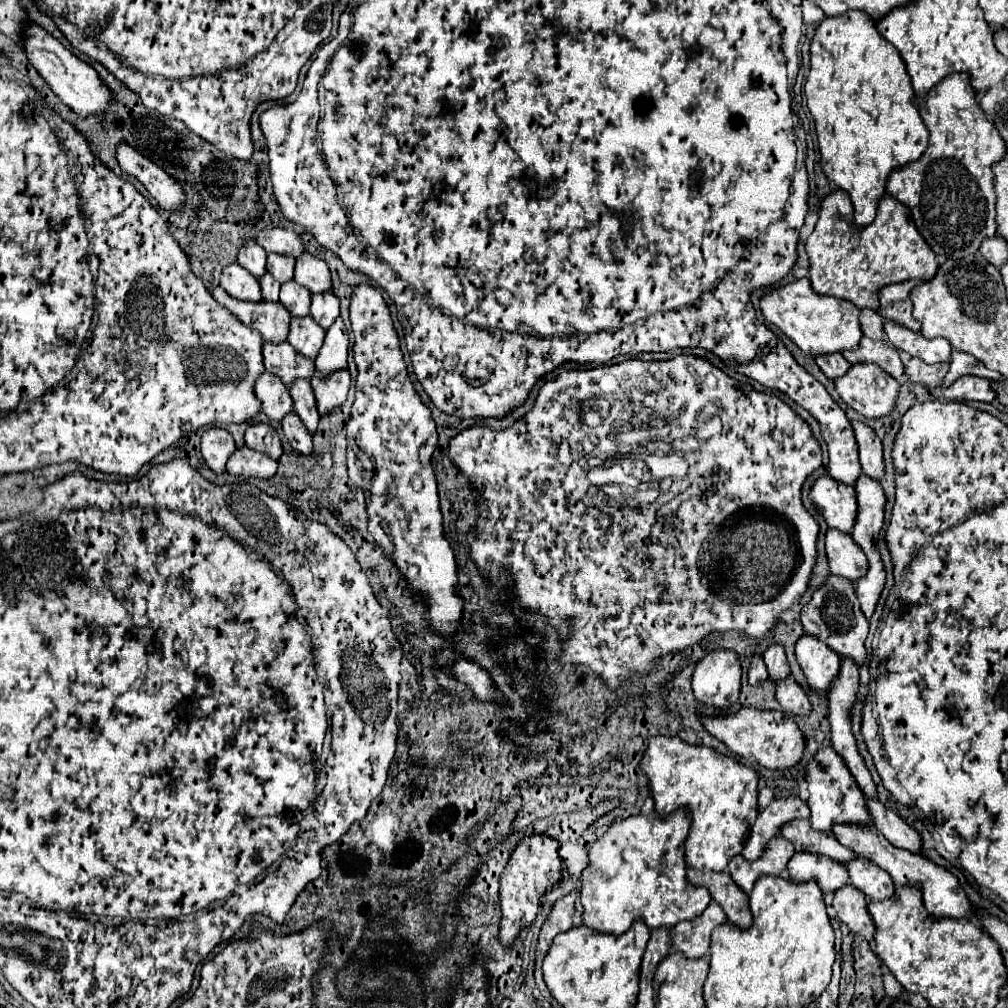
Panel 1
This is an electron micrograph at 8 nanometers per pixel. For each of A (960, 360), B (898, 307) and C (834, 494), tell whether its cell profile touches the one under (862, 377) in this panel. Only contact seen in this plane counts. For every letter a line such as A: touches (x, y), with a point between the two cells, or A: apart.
A: apart
B: apart
C: apart

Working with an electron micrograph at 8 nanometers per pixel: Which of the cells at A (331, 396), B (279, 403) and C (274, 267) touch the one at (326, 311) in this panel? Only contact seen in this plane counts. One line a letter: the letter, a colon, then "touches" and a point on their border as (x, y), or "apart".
A: apart
B: apart
C: apart

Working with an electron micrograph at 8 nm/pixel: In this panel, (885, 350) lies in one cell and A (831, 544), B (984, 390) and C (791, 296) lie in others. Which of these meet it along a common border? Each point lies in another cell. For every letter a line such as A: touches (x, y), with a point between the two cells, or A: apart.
A: apart
B: apart
C: touches (853, 348)

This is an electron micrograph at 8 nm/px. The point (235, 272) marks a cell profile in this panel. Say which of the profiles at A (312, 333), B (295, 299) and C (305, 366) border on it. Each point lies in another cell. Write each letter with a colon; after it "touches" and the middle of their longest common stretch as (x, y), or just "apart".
A: apart
B: apart
C: apart

